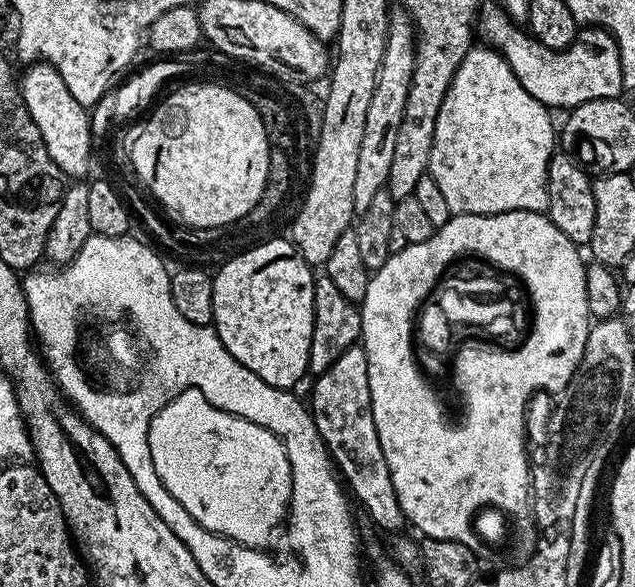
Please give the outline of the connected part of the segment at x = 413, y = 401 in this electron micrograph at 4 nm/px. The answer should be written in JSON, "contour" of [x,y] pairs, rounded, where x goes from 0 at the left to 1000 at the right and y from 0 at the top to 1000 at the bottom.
{"contour":[[[802,359],[800,363],[781,363],[780,366],[717,366],[710,365],[698,387],[688,388],[674,411],[643,414],[630,431],[616,434],[611,445],[595,462],[583,470],[580,499],[567,518],[570,533],[570,574],[569,583],[576,595],[580,615],[580,656],[586,670],[586,710],[592,717],[592,738],[598,744],[598,765],[605,765],[605,785],[611,785],[611,806],[617,806],[617,833],[624,833],[624,847],[630,853],[630,867],[636,867],[641,893],[658,905],[672,918],[704,918],[706,922],[724,922],[735,925],[748,910],[746,889],[740,886],[740,871],[753,864],[753,857],[784,857],[784,864],[797,864],[797,871],[838,871],[838,789],[828,784],[828,685],[839,666],[872,666],[882,670],[894,656],[901,635],[913,622],[913,608],[920,608],[920,588],[926,581],[926,567],[932,555],[929,528],[926,526],[926,499],[923,497],[923,448],[913,429],[912,416],[894,411],[876,383],[869,383],[866,368],[852,359]]]}

